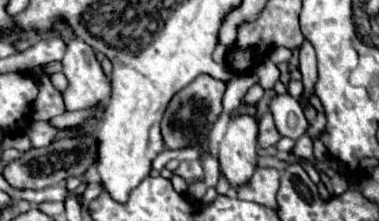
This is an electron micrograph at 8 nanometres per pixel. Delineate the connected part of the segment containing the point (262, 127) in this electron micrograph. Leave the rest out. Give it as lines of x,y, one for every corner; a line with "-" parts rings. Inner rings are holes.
265,112
259,120
259,146
267,148
267,146
275,146
281,140
279,130
275,128
275,120
271,112

